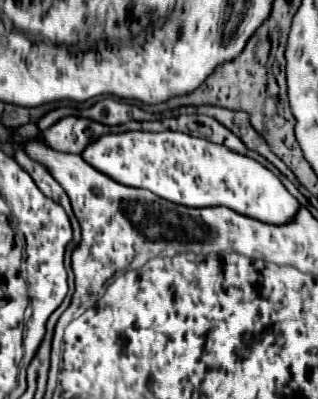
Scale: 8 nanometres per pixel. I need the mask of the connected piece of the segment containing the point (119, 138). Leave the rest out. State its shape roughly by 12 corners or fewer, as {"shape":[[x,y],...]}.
{"shape":[[184,132],[106,134],[124,186],[268,224],[300,208],[256,160]]}

